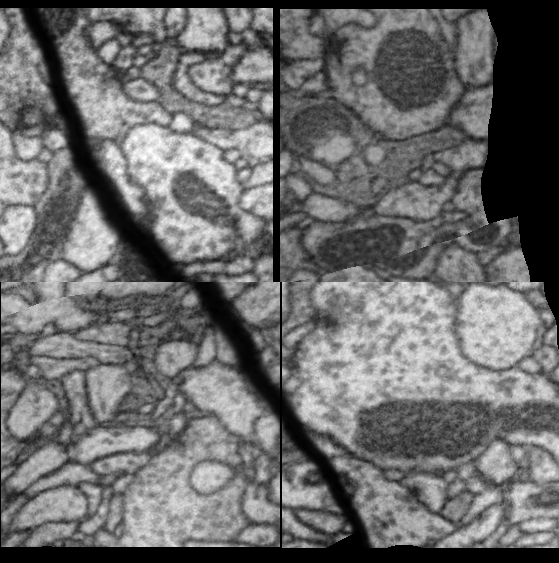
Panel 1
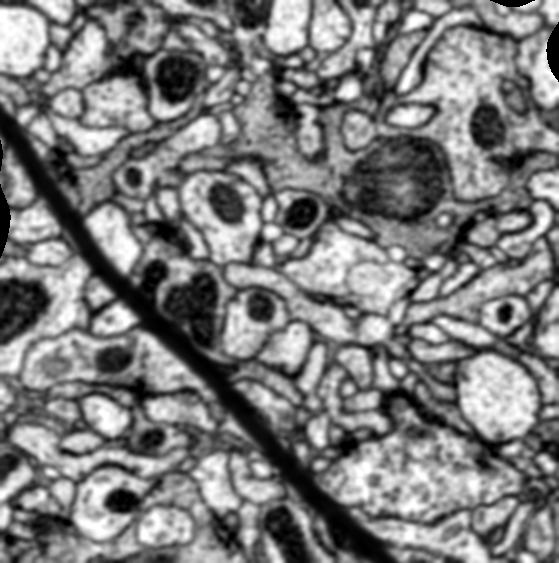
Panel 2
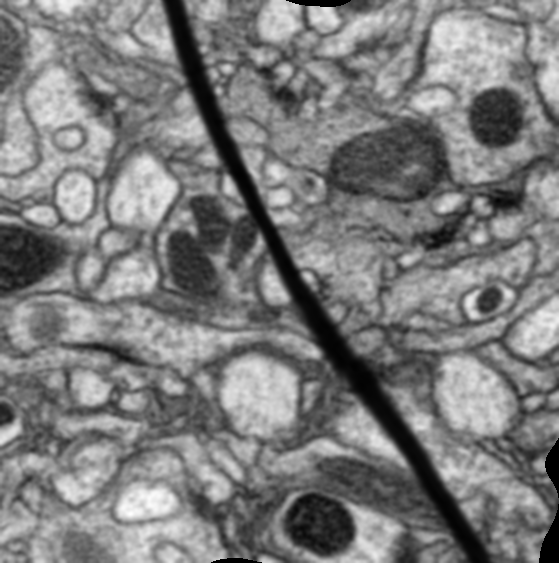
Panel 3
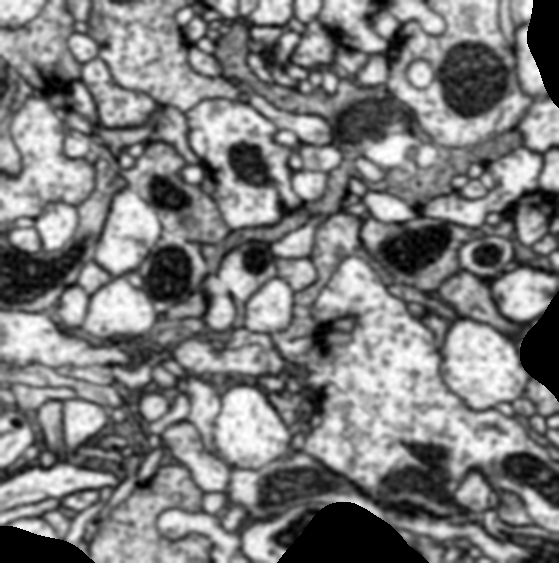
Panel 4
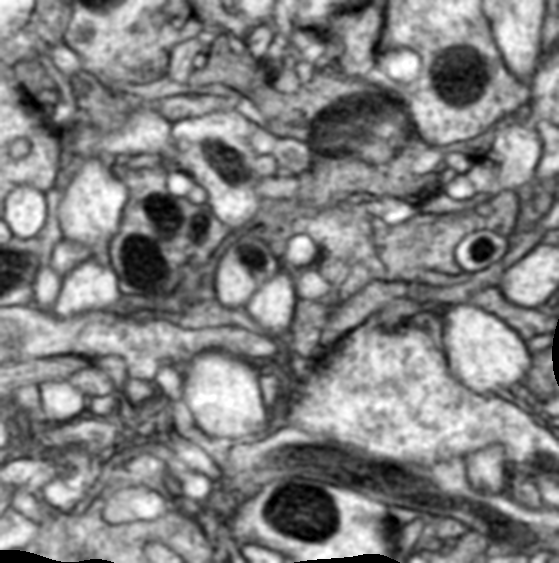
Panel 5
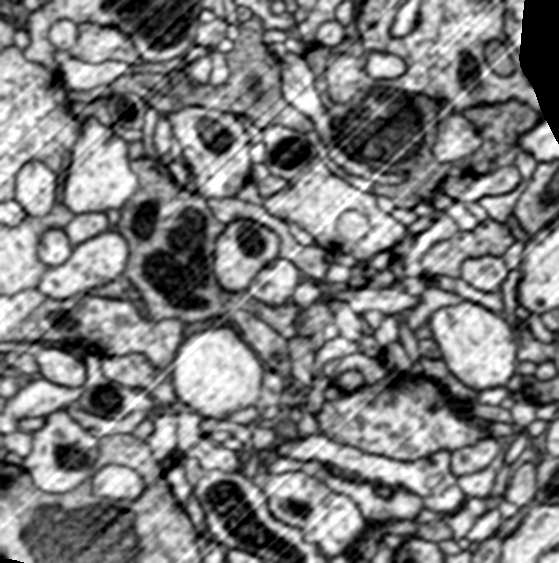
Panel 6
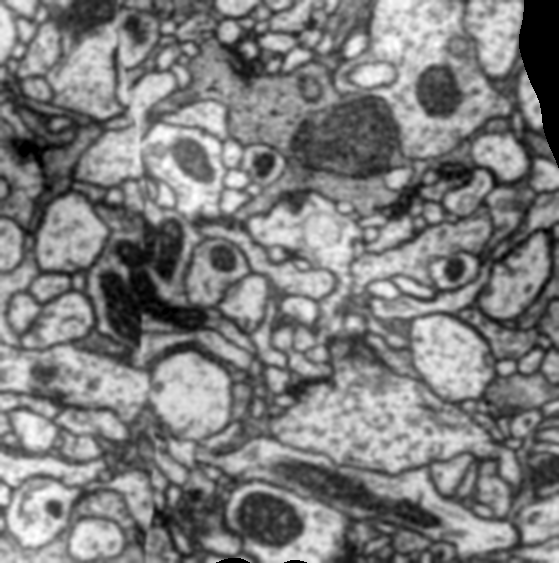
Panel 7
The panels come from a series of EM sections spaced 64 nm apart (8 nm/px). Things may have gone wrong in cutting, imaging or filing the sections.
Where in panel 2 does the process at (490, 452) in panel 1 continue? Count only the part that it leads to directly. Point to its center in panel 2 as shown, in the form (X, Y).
(486, 520)

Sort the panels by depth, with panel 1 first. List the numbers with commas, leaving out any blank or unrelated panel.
1, 4, 5, 3, 7, 2, 6

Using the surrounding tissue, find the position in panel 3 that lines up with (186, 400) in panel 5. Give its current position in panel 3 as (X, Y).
(219, 401)

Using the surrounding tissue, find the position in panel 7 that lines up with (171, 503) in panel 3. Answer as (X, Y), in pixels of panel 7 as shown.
(120, 546)

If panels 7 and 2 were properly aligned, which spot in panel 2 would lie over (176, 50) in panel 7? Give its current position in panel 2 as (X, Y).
(221, 98)

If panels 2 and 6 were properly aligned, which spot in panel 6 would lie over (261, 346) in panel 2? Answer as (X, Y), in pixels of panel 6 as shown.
(252, 284)

